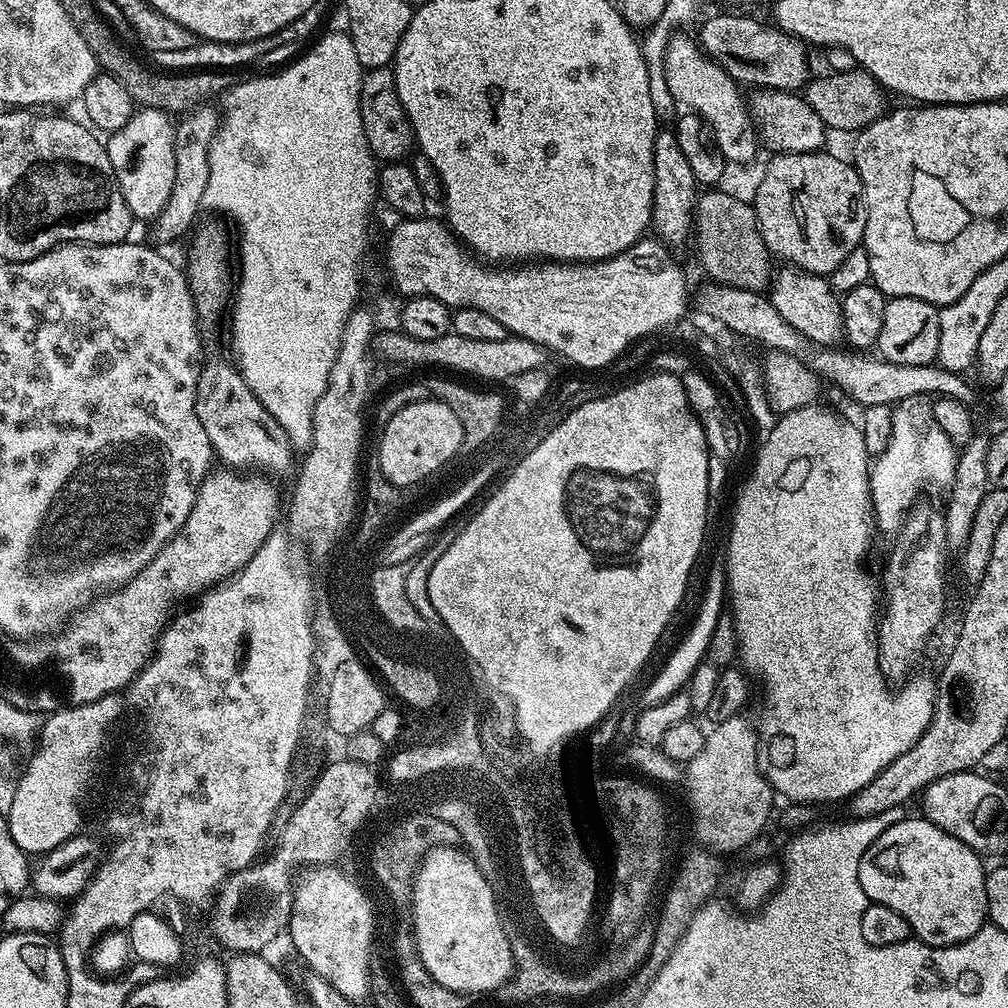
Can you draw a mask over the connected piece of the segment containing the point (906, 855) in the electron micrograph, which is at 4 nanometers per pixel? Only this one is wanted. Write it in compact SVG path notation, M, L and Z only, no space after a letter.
M927 818L919 819L899 820L873 842L866 854L862 854L862 862L858 866L860 889L869 902L890 906L890 910L902 914L902 918L910 922L913 937L921 944L949 948L951 944L960 944L978 934L988 920L984 881L986 864L980 861L983 860L981 853L954 838L945 828L931 824Z

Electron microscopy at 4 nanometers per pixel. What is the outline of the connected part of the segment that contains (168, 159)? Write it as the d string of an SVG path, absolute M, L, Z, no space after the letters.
M141 107L133 111L130 122L107 137L108 157L116 171L116 181L126 198L126 206L137 221L151 222L168 204L170 190L174 190L174 138L176 124L173 117L160 108Z

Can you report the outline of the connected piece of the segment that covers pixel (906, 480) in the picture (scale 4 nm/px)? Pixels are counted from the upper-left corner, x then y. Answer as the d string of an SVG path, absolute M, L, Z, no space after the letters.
M922 394L902 398L892 408L892 437L884 452L871 465L868 485L872 491L874 519L881 529L899 529L906 513L917 503L924 480L948 486L955 476L957 449L946 438L932 413L933 401Z

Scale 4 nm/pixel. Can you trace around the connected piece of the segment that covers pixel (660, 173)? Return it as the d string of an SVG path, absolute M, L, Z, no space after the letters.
M660 130L654 142L654 198L652 199L652 223L655 235L665 245L689 243L694 232L694 213L698 199L698 185L686 154L678 147L675 131Z

